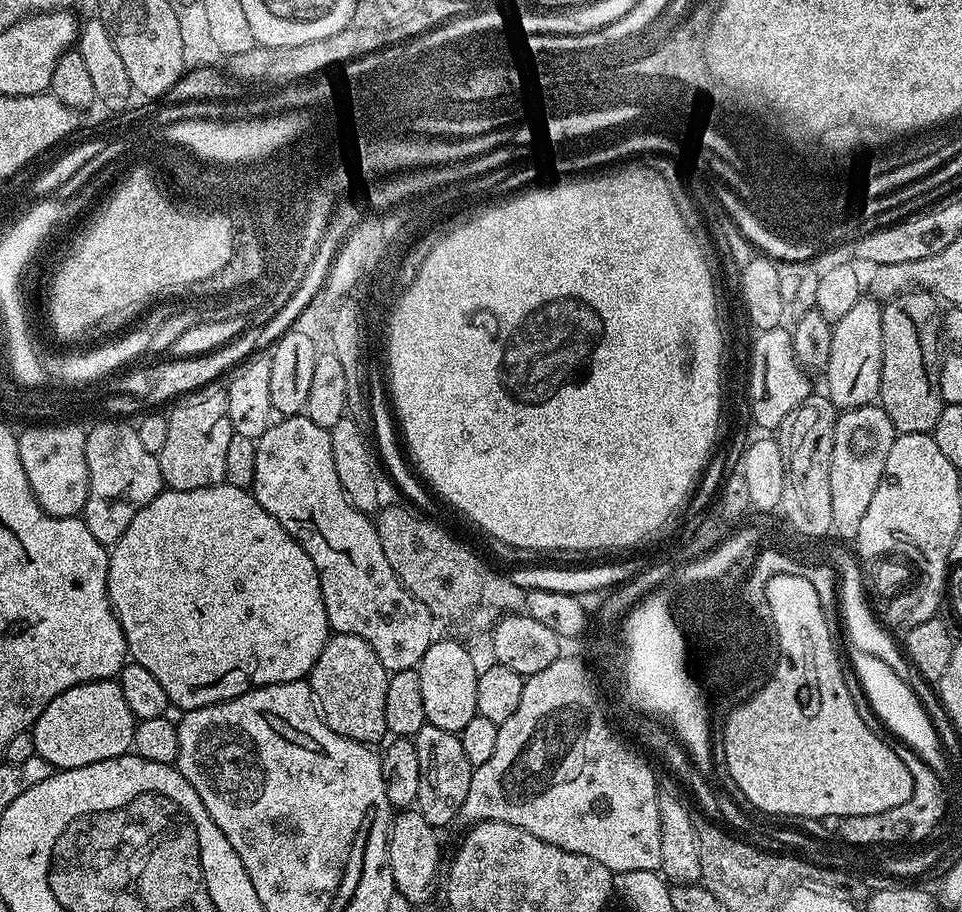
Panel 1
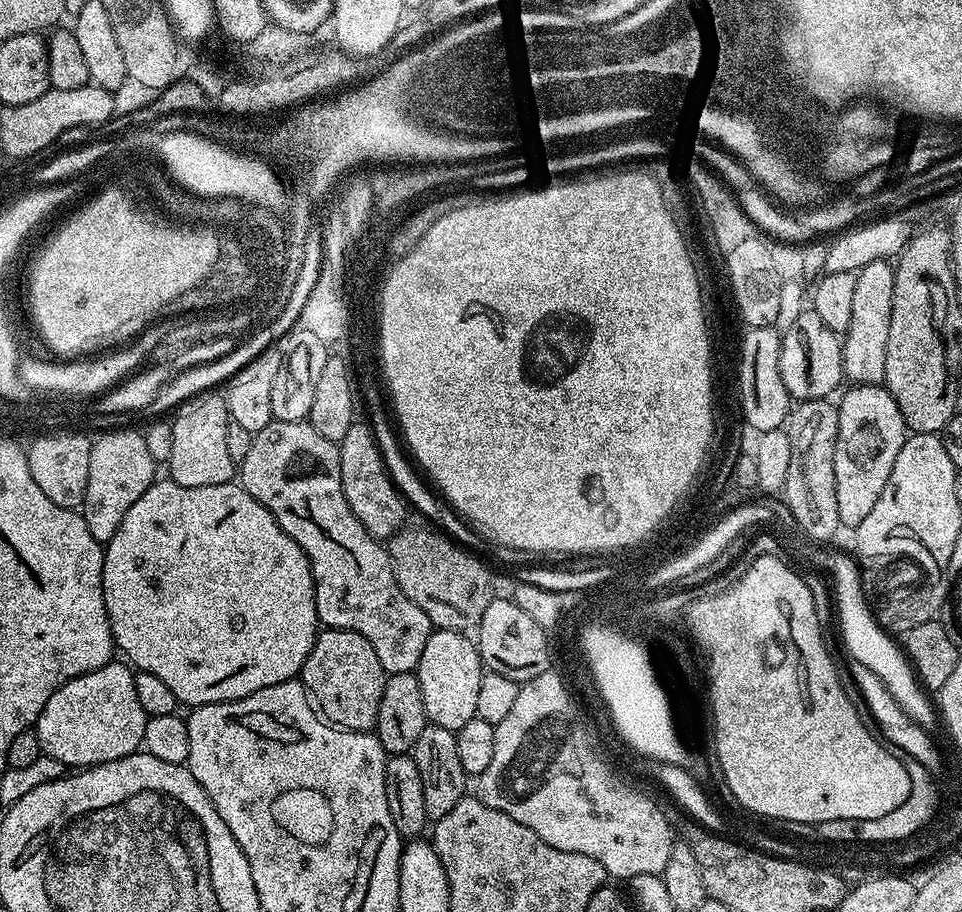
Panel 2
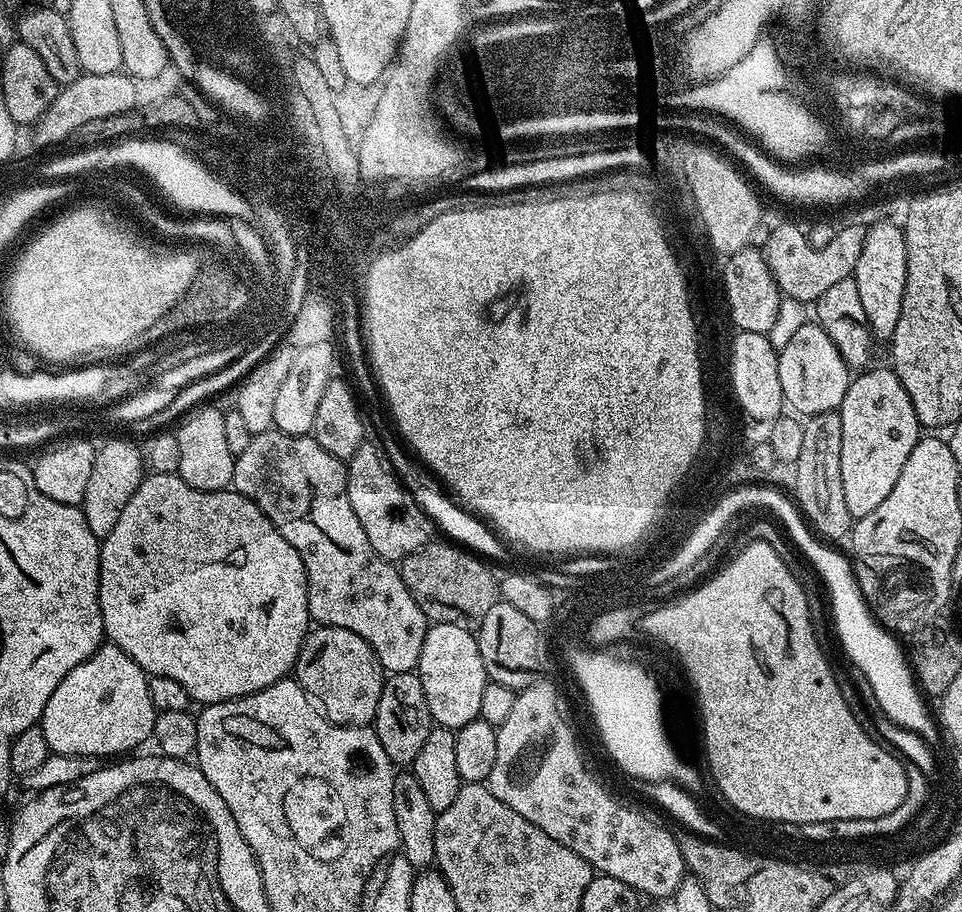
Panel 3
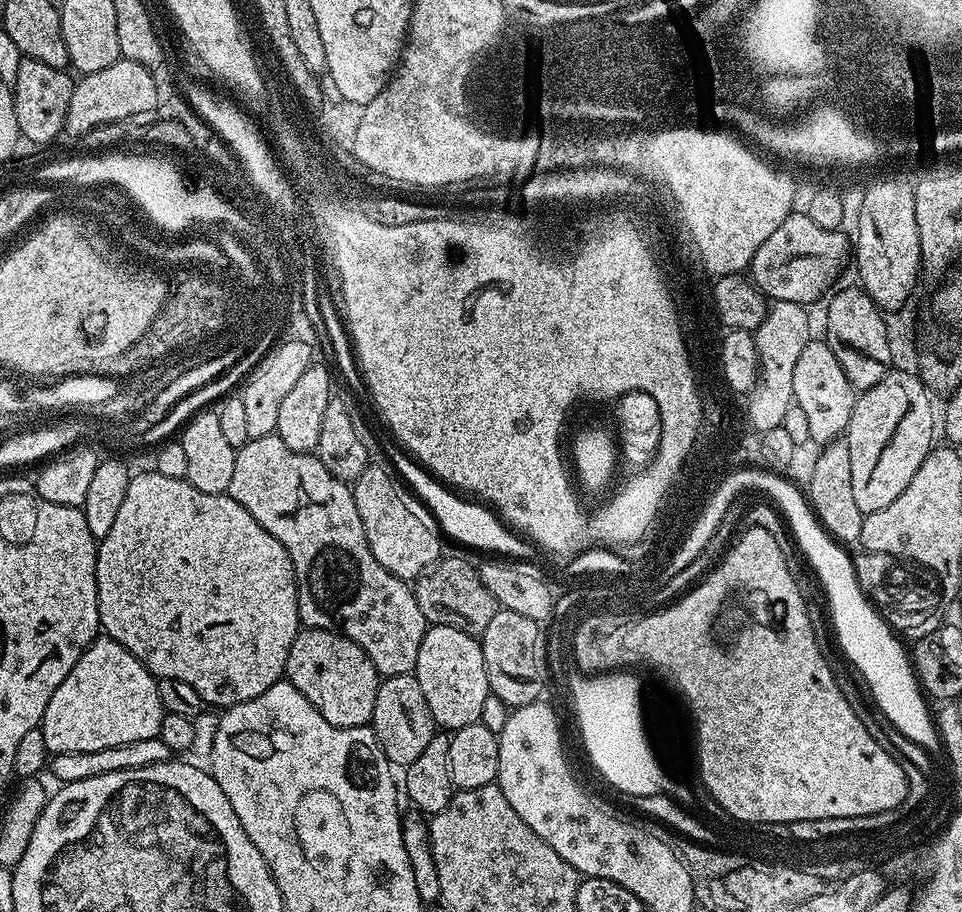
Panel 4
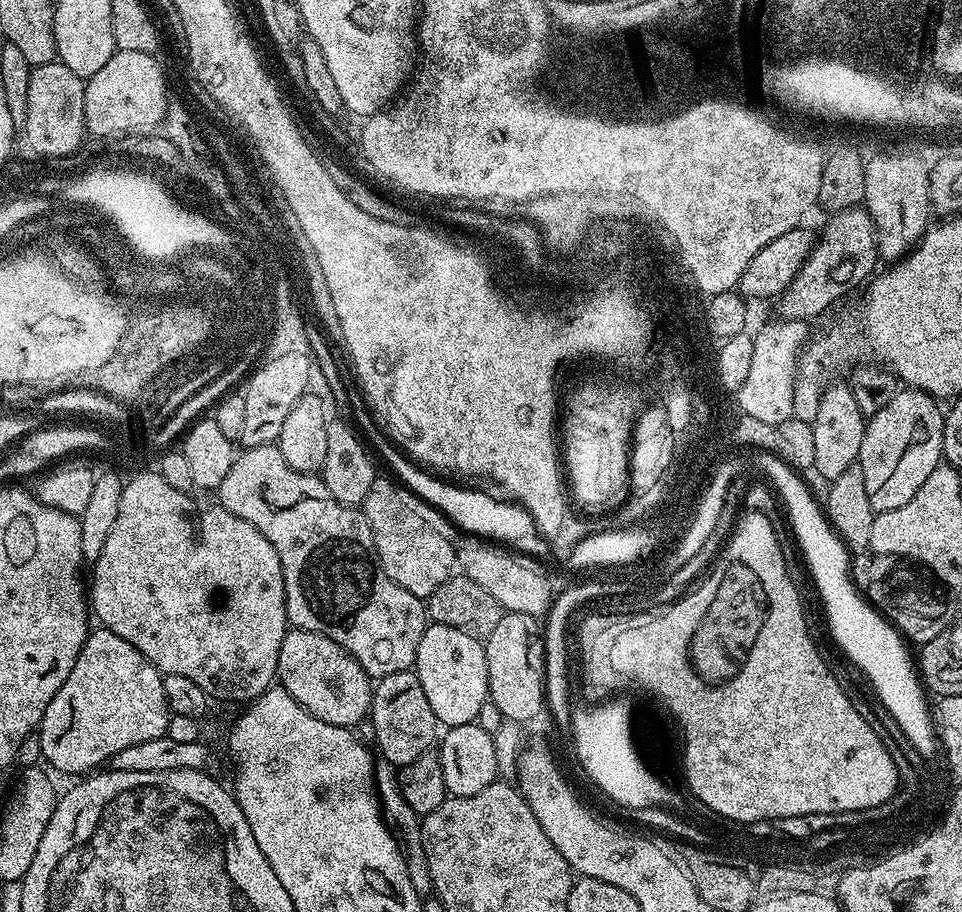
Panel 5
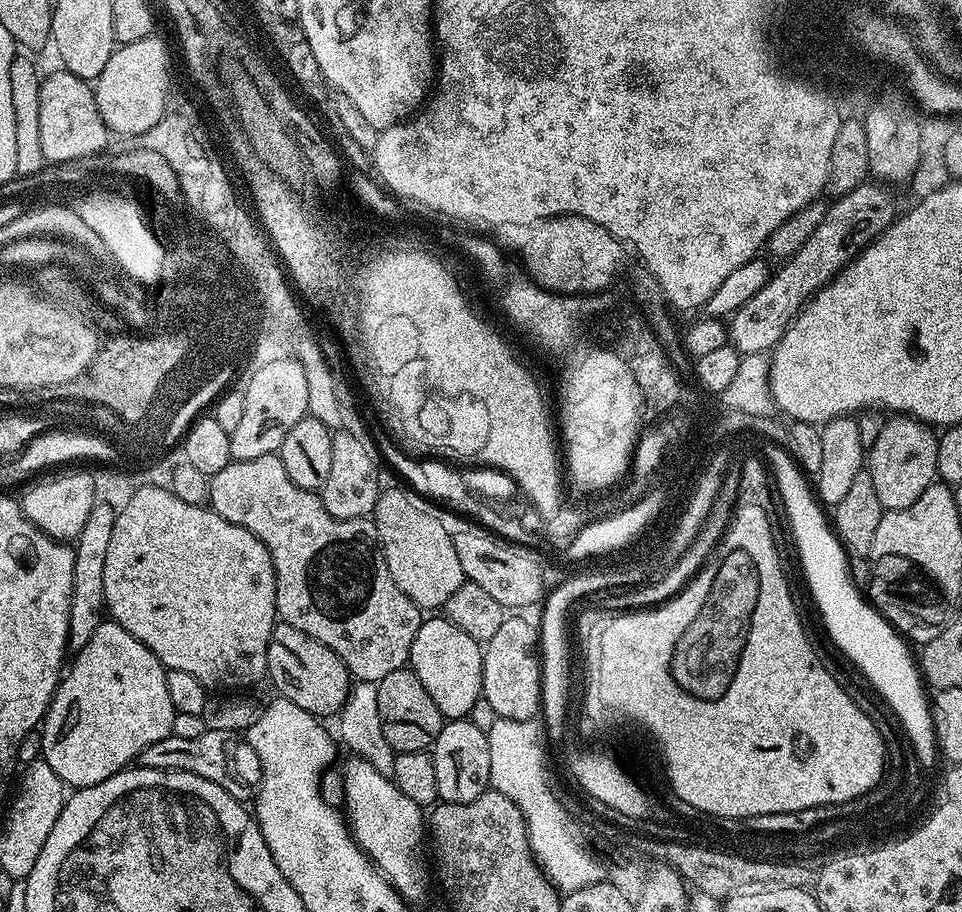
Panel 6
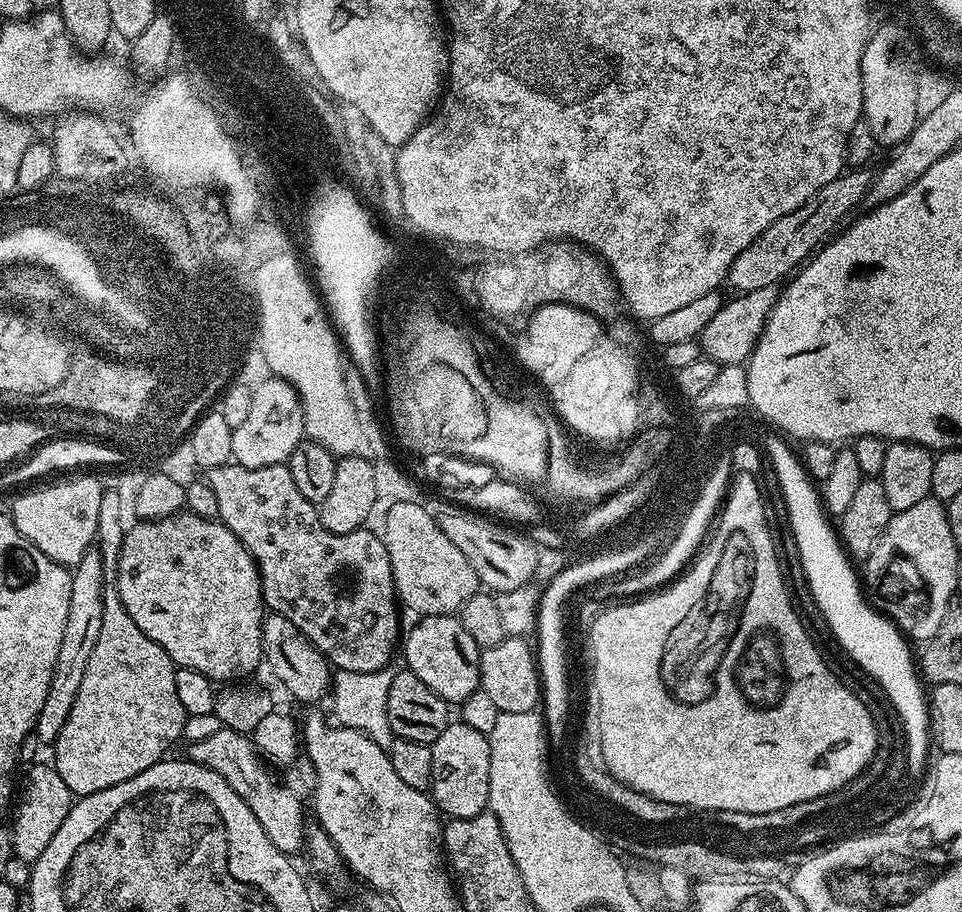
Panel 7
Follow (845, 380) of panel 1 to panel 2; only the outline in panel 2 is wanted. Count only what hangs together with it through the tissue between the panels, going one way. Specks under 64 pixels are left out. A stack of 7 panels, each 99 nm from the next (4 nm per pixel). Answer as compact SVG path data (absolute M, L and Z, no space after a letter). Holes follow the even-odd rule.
M887 260L870 262L865 268L856 273L854 282L854 314L850 320L848 331L843 333L844 346L844 374L853 385L878 384L886 374L886 338L890 338L890 310L894 298L894 278L896 277L893 265Z

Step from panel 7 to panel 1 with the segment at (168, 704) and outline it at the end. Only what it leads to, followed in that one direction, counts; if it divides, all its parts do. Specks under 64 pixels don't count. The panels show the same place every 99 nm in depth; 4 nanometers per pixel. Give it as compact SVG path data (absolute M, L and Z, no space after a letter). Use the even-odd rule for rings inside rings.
M115 679L95 680L58 694L58 698L54 698L54 702L50 702L46 710L42 710L42 714L36 719L30 731L36 747L35 755L50 762L53 769L63 770L90 766L90 762L106 762L106 758L129 755L137 723L136 716L130 714L130 706L126 706L126 698L122 695L120 683Z

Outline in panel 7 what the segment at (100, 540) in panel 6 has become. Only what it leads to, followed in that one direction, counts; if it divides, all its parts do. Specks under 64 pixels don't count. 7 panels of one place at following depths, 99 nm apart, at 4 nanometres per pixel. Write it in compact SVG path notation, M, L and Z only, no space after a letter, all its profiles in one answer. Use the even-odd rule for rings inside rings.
M99 547L88 548L86 554L82 554L80 561L71 569L71 573L70 611L66 613L66 627L62 630L62 642L58 645L58 658L54 658L50 690L46 690L46 702L42 702L42 710L38 710L34 729L44 746L55 745L62 726L66 726L66 718L70 718L70 706L74 706L74 698L78 698L82 677L86 675L86 665L90 663L90 654L98 642L98 633L102 631L106 573Z

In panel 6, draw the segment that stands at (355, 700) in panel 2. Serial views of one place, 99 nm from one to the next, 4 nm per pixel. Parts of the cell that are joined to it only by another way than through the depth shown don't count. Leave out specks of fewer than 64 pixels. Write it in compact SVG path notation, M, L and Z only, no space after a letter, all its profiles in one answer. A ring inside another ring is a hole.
M280 622L270 634L266 662L267 679L272 680L273 686L280 691L277 693L283 699L294 702L294 706L302 706L302 710L317 718L335 717L344 708L354 680L348 675L342 658L338 658L330 646L322 646L322 642L302 634L302 630L294 630L294 626Z

